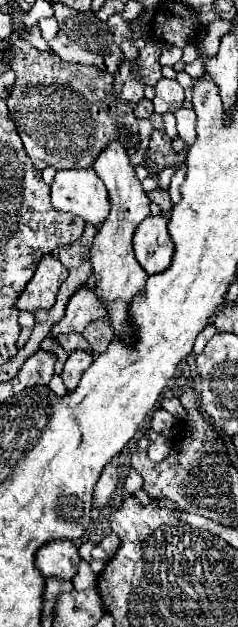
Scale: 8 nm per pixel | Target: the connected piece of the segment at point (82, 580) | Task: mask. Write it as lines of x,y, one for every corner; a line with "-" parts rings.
80,560
80,566
78,566
78,572
76,576
72,578
74,582
74,588
76,590
90,590
90,588
96,588
96,582
98,582
98,576
92,572
90,564

